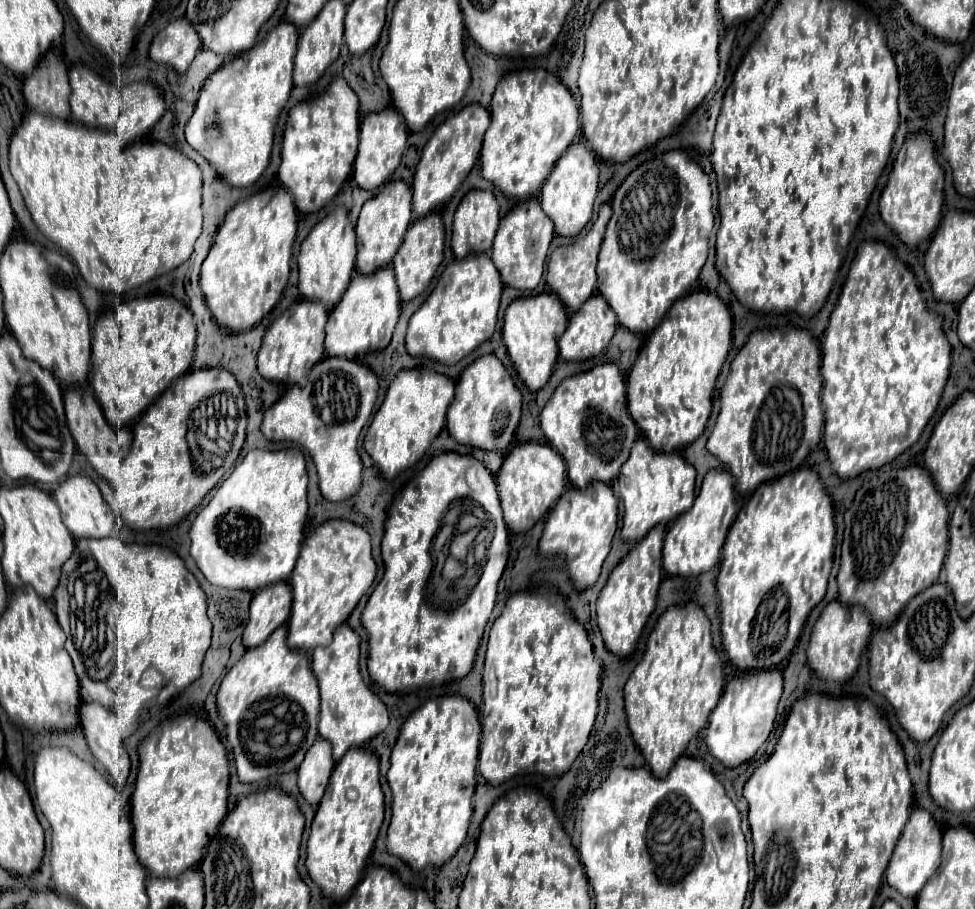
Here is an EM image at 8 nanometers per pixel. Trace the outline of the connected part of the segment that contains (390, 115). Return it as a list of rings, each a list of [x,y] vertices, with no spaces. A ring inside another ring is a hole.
[[[388,107],[384,111],[368,113],[360,123],[360,145],[354,161],[354,181],[362,189],[378,189],[380,185],[384,185],[392,177],[394,169],[402,159],[406,137],[408,137],[408,125],[402,113],[398,113],[398,109]]]

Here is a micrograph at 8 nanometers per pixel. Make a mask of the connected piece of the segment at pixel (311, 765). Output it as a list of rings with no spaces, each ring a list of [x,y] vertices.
[[[318,737],[314,745],[308,749],[302,765],[298,767],[298,789],[308,803],[312,805],[320,803],[328,779],[332,775],[332,769],[334,769],[334,759],[330,743]]]

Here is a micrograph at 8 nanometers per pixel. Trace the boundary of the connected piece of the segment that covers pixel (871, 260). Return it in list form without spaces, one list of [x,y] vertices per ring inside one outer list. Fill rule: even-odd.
[[[864,241],[850,265],[848,279],[822,337],[824,377],[824,447],[834,473],[850,479],[866,469],[878,469],[918,441],[936,411],[950,373],[950,343],[942,331],[942,317],[928,311],[914,273],[882,241]]]

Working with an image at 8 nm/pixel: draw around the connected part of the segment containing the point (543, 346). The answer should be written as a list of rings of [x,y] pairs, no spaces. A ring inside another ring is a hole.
[[[538,293],[532,297],[520,297],[514,299],[508,309],[504,311],[504,323],[502,323],[502,339],[506,343],[508,355],[520,375],[520,379],[526,383],[530,391],[538,391],[546,385],[552,367],[558,357],[558,337],[566,331],[566,309],[558,295],[554,293]]]

